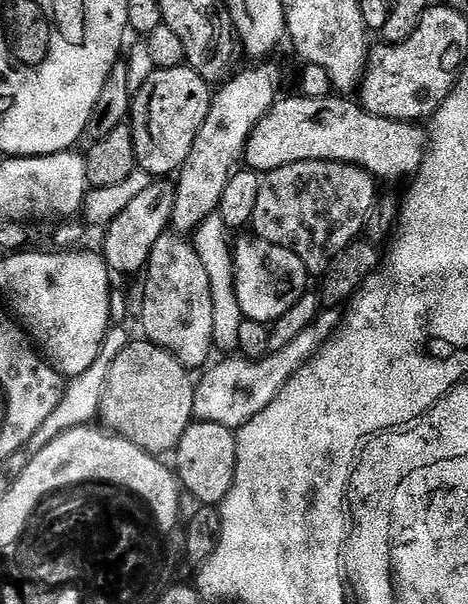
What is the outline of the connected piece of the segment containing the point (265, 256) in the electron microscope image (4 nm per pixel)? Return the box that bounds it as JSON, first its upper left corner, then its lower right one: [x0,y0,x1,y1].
[231,236,303,324]

